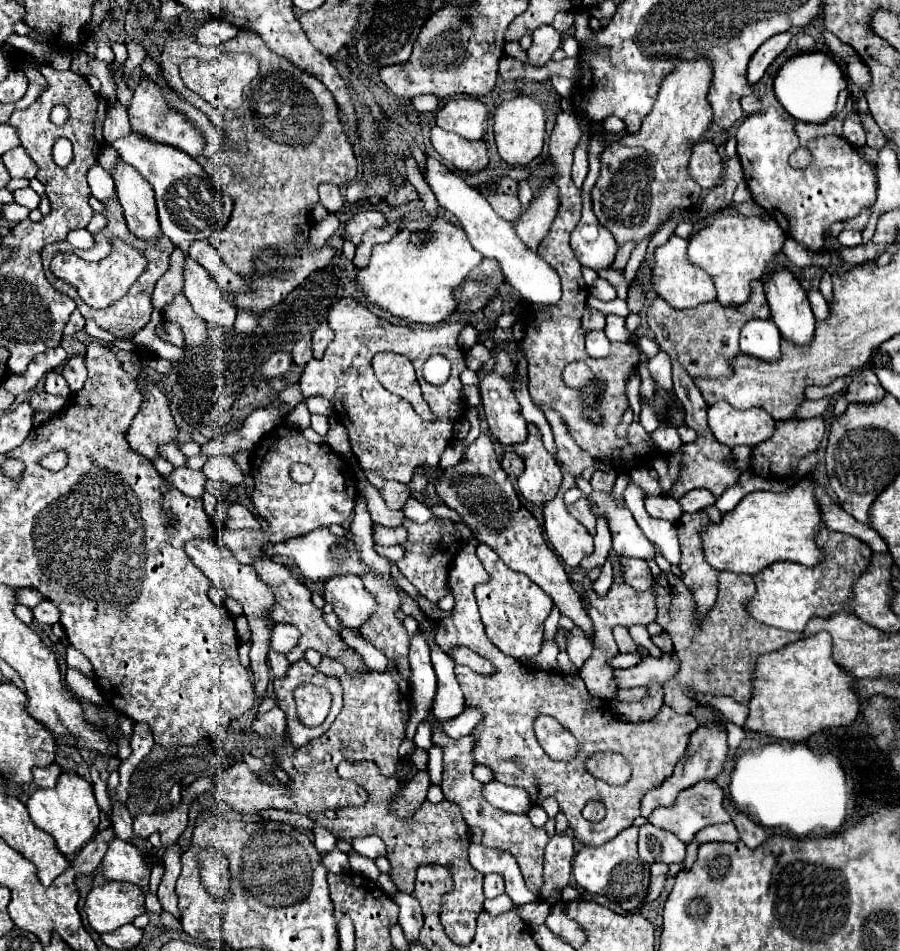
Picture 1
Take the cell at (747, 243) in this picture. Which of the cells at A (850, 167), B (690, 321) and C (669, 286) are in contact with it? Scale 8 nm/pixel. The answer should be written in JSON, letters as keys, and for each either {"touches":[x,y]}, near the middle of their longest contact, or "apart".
{"A":{"touches":[777,223]},"B":{"touches":[741,303]},"C":{"touches":[702,269]}}

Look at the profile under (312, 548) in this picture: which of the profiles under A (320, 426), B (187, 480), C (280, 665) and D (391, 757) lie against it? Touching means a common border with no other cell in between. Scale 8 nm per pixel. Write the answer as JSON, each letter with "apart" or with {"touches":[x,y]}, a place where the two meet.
{"A":"apart","B":"apart","C":"apart","D":{"touches":[359,556]}}

